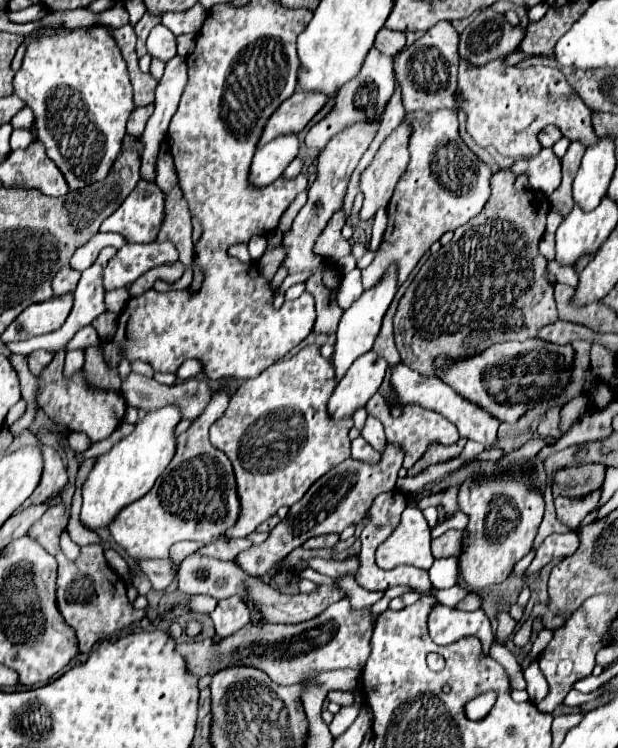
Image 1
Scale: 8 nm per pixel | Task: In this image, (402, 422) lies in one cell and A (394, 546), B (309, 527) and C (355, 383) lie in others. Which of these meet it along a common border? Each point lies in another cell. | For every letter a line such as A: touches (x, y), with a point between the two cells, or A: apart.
A: apart
B: touches (401, 447)
C: touches (370, 397)

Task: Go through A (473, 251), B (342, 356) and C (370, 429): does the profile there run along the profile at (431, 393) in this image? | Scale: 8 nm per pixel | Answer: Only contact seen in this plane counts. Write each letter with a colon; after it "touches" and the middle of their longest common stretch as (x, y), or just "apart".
A: touches (416, 370)
B: apart
C: apart

